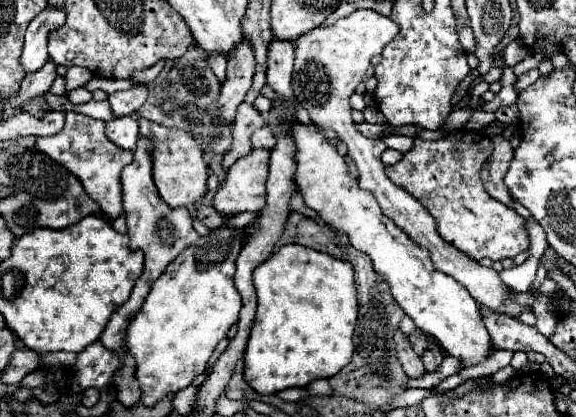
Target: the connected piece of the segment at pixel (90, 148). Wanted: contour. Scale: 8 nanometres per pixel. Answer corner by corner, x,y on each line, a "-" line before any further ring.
67,113
63,131
37,139
37,149
69,169
69,173
73,173
83,183
85,193
89,193
89,197
99,203
105,219
113,221
121,215
121,171
133,161
133,153
119,149
115,143
107,141
103,129
103,121
85,117
81,113

